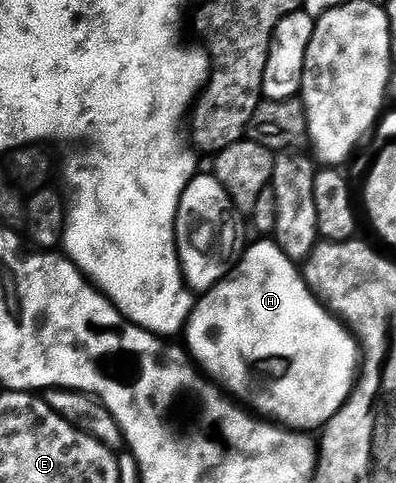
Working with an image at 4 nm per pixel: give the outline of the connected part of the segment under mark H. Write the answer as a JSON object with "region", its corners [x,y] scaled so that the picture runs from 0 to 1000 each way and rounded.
{"region":[[[652,497],[662,499],[644,507],[639,501],[624,513],[578,573],[497,617],[465,683],[467,712],[490,745],[538,787],[664,865],[725,888],[811,890],[874,845],[874,832],[899,803],[909,714],[896,692],[783,596],[765,559],[702,509],[702,501]]]}

